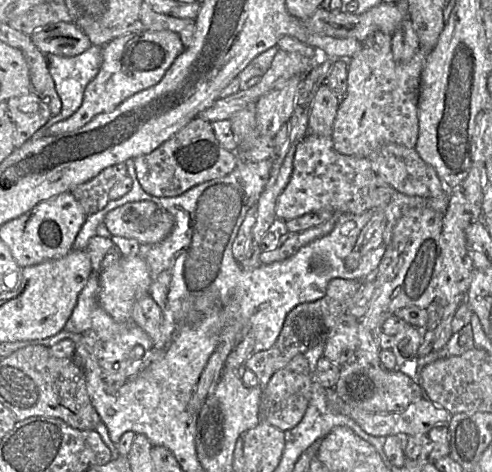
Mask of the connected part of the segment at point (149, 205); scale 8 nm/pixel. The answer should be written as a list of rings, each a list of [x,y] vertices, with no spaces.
[[[137,201],[109,211],[103,224],[112,236],[134,239],[139,244],[157,244],[170,234],[174,219],[151,201]]]

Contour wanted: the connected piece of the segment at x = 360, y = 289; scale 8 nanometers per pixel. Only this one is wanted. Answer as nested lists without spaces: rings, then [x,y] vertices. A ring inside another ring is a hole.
[[[373,276],[364,281],[340,278],[331,280],[323,298],[314,302],[302,303],[293,308],[287,314],[275,344],[268,350],[254,351],[244,365],[257,376],[259,383],[264,388],[272,375],[286,366],[294,357],[304,354],[320,343],[325,343],[342,315],[352,315],[360,320],[368,310],[373,292]]]

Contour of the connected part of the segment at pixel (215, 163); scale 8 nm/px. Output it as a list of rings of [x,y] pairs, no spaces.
[[[194,118],[149,154],[134,159],[137,179],[143,190],[156,197],[174,197],[203,182],[223,177],[238,163],[236,152],[223,148],[211,122]]]

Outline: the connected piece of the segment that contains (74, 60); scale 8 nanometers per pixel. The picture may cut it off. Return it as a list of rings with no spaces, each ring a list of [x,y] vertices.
[[[92,45],[85,52],[73,57],[53,54],[45,56],[62,108],[57,115],[52,115],[31,138],[47,136],[49,127],[69,118],[79,109],[86,86],[95,78],[101,67],[102,51],[102,46]]]

